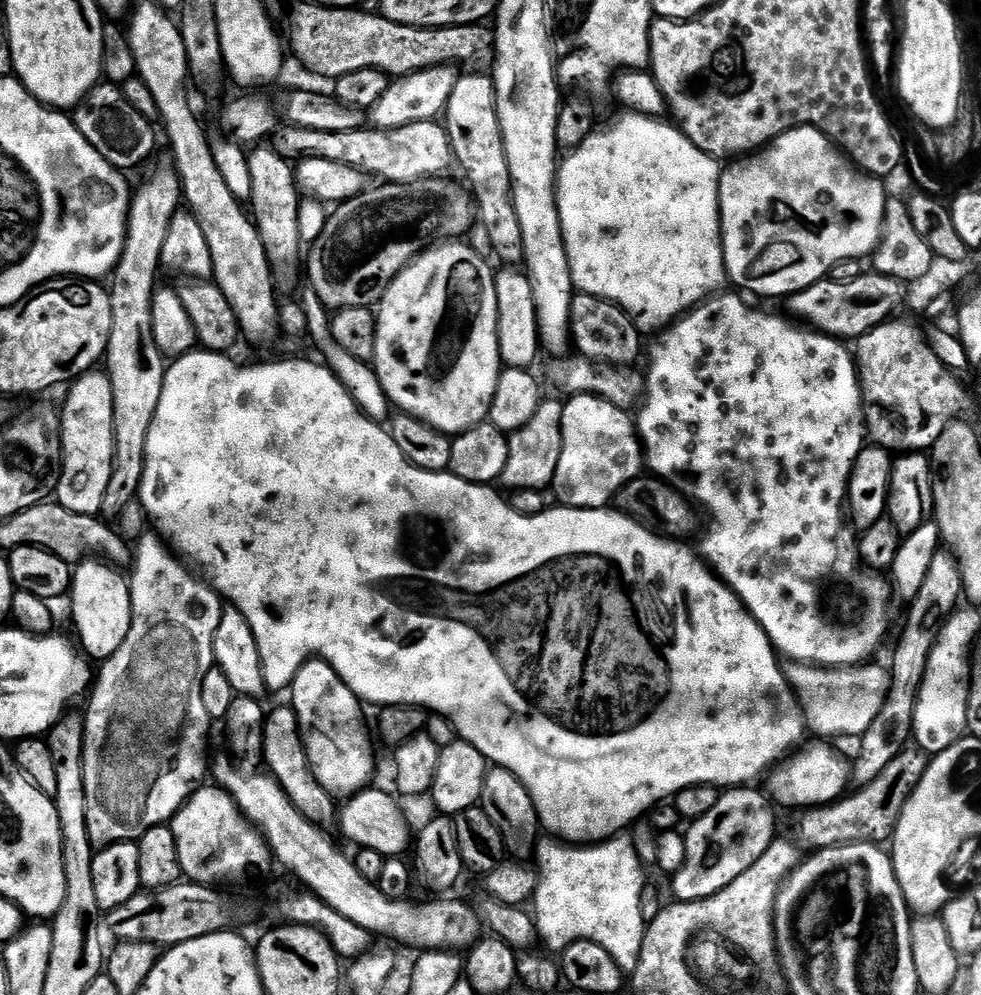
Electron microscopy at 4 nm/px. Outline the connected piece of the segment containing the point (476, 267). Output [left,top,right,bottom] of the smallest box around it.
[374,242,502,434]

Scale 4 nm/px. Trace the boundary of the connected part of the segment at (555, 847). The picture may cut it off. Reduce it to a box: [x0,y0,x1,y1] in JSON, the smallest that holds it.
[534,834,646,974]

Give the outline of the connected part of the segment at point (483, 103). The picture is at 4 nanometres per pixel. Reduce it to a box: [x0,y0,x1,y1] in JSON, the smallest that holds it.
[446,75,524,262]

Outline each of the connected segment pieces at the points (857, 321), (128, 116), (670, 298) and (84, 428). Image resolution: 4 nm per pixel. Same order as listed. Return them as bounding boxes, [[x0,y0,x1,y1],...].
[[790,271,909,338],[74,84,156,168],[556,114,725,334],[54,370,115,516]]

